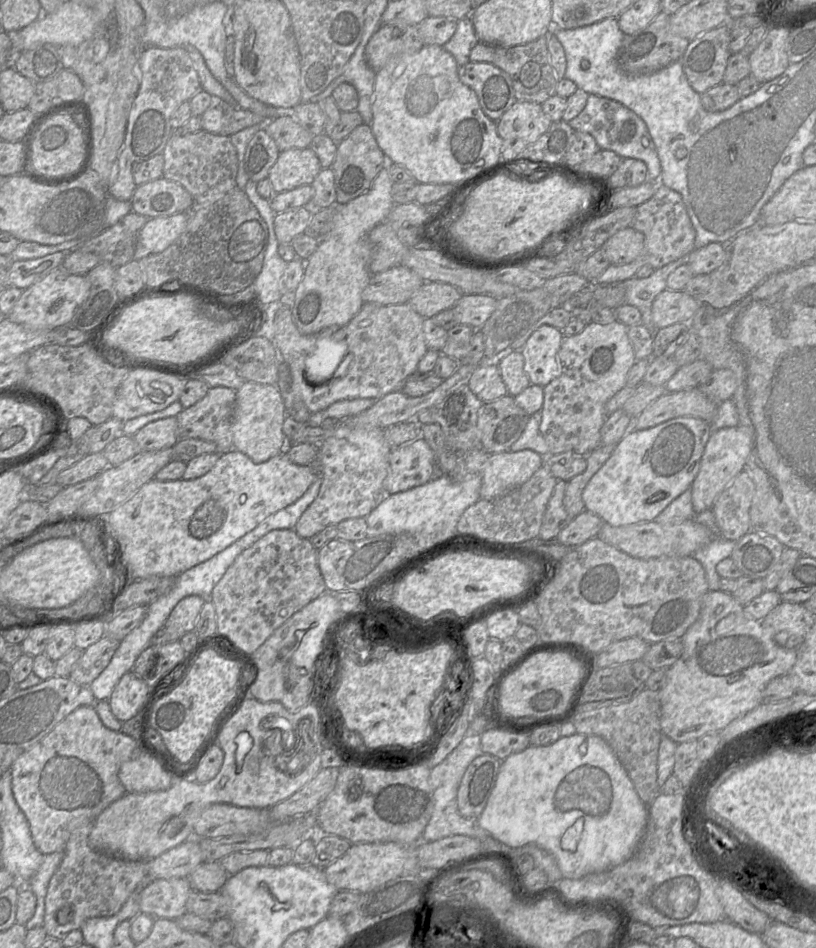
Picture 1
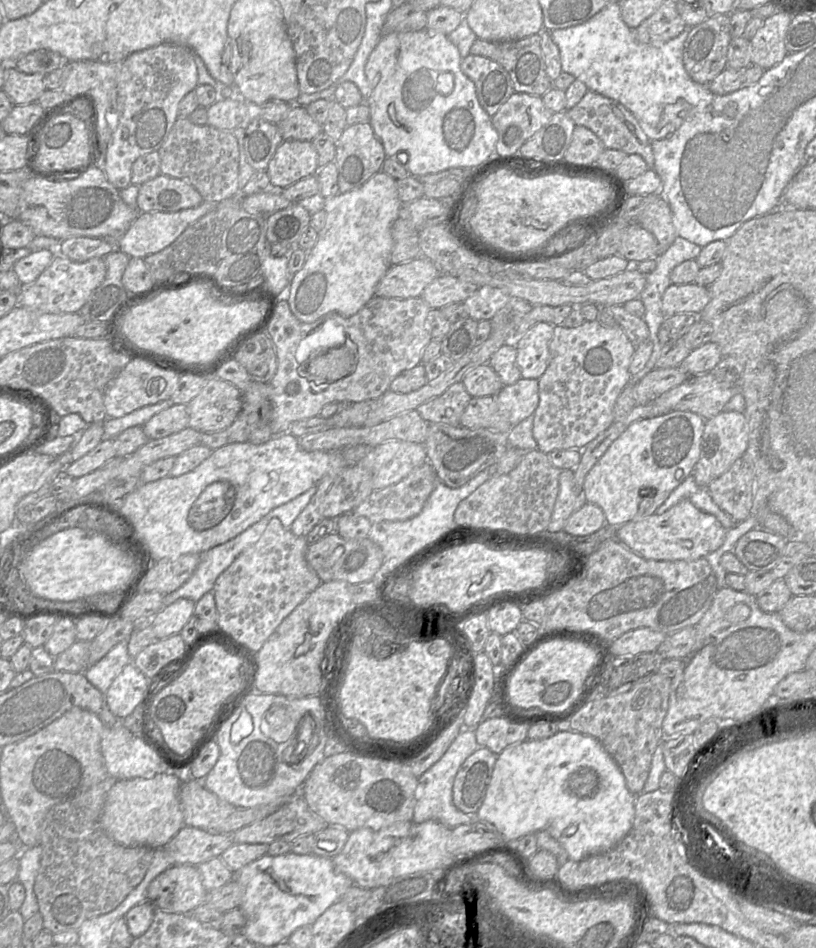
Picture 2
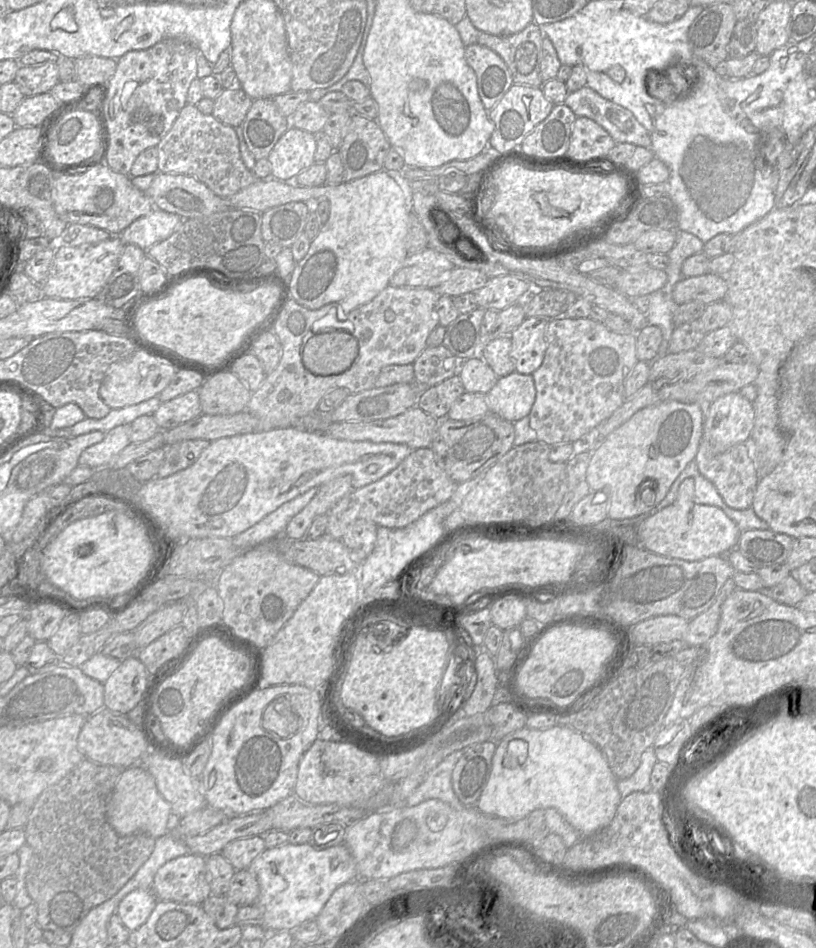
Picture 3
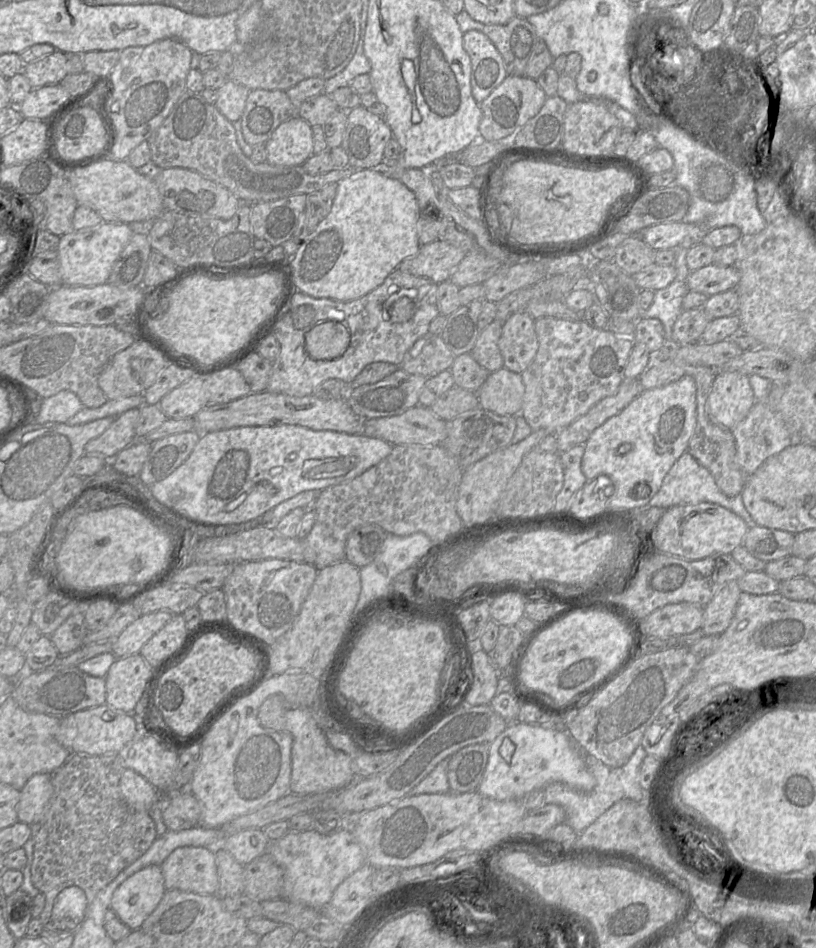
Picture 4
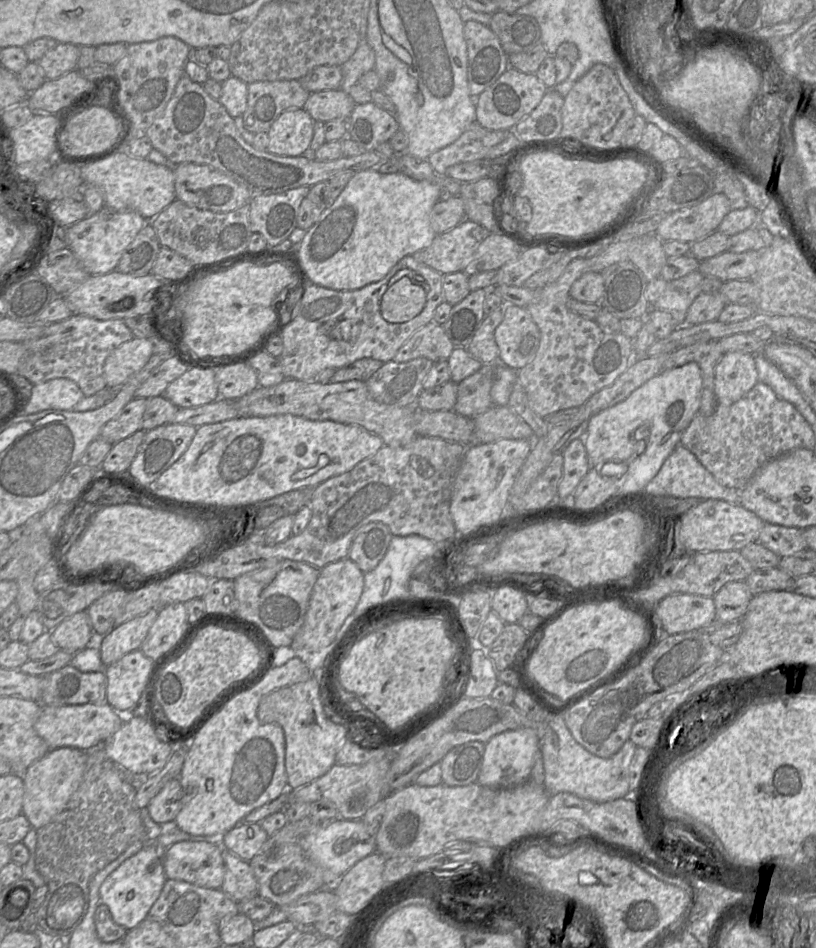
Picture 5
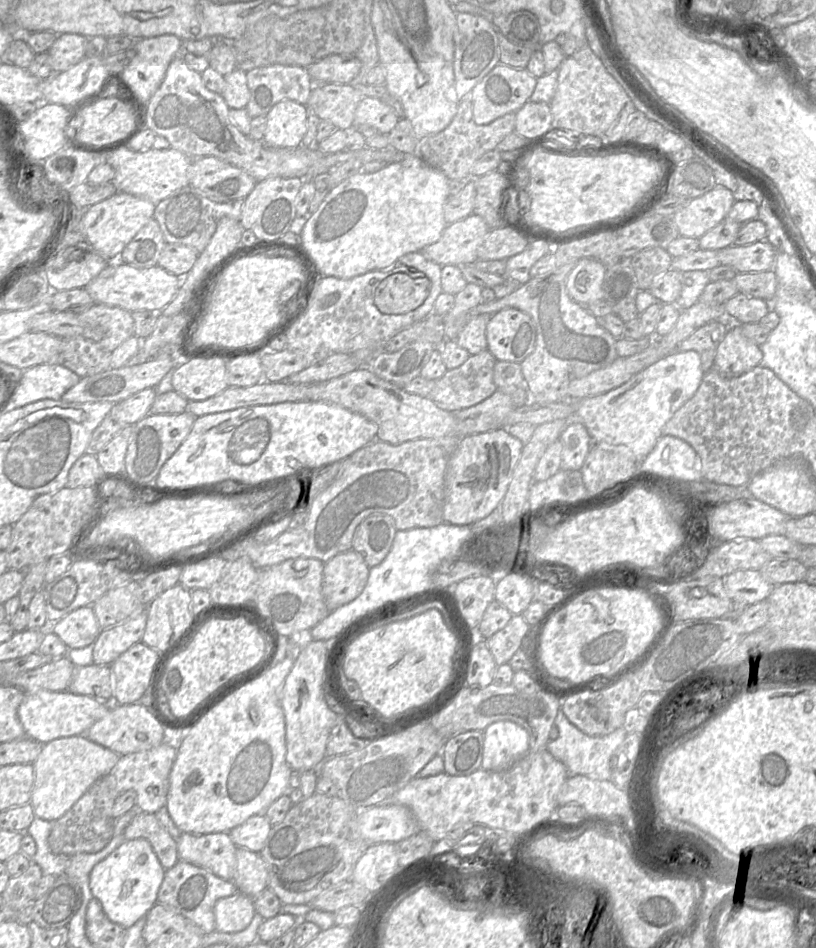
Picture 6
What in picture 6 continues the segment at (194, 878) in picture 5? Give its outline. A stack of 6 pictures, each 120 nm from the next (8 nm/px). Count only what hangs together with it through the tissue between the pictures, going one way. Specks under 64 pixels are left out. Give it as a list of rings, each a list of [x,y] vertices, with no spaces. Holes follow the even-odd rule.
[[[229,832],[182,833],[177,841],[179,859],[233,881],[236,875],[236,849]]]

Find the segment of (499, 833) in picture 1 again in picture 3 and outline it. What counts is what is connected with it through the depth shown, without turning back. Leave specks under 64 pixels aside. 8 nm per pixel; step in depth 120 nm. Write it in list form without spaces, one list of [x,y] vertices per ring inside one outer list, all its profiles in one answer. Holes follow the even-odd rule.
[[[556,725],[546,730],[523,727],[497,742],[487,783],[475,808],[487,816],[520,820],[536,809],[555,808],[582,837],[591,836],[610,824],[622,800],[618,779],[602,751],[590,738],[571,725]]]

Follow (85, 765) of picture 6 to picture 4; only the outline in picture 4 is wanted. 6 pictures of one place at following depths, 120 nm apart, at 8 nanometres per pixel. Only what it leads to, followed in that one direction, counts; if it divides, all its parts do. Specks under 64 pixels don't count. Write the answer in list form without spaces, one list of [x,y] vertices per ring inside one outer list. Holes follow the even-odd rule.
[[[50,773],[33,775],[20,790],[17,804],[18,821],[31,825],[39,821],[53,796]]]

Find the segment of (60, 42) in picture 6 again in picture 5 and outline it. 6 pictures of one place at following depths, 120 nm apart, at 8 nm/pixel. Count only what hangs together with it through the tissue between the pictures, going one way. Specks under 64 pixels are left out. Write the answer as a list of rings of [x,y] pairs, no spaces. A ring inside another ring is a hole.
[[[58,43],[38,61],[46,80],[54,80],[77,69],[80,47],[70,43]]]

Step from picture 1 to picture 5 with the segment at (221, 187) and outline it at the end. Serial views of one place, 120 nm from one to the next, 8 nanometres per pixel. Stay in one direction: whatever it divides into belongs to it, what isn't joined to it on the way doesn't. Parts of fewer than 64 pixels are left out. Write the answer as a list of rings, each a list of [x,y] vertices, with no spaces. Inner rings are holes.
[[[185,73],[162,114],[147,129],[146,136],[152,147],[172,164],[195,163],[209,166],[246,188],[251,198],[282,194],[301,186],[312,187],[343,170],[366,170],[390,160],[379,156],[375,151],[325,162],[311,159],[307,155],[290,157],[258,151],[242,138],[236,129],[234,118],[221,103],[213,99],[202,84],[193,82]]]

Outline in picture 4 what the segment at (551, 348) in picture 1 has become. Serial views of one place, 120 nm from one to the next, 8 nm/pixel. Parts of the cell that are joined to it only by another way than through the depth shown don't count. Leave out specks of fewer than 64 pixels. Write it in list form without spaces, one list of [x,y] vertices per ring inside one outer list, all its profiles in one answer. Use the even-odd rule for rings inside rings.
[[[524,312],[509,316],[502,324],[498,346],[503,357],[503,367],[521,374],[534,360],[539,342],[535,319]]]

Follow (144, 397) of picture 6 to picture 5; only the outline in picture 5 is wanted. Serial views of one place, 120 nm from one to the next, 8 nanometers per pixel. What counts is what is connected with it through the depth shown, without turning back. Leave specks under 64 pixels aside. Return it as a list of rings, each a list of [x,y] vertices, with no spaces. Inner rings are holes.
[[[133,398],[115,418],[102,427],[99,437],[110,444],[115,444],[141,430],[146,407],[147,399]]]

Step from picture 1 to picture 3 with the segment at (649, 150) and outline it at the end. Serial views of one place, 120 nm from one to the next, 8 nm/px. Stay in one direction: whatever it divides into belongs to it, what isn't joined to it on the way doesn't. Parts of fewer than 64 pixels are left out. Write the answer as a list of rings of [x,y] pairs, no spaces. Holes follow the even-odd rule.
[[[587,85],[567,94],[564,102],[576,117],[587,117],[605,129],[617,143],[631,143],[651,150],[651,137],[633,113],[603,98]]]

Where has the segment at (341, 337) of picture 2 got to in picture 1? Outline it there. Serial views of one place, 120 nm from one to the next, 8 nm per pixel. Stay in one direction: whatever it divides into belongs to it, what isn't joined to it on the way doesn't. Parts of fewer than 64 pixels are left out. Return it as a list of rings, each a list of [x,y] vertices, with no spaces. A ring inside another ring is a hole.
[[[317,335],[313,352],[305,361],[304,376],[313,384],[323,384],[329,381],[339,364],[348,353],[345,340]]]

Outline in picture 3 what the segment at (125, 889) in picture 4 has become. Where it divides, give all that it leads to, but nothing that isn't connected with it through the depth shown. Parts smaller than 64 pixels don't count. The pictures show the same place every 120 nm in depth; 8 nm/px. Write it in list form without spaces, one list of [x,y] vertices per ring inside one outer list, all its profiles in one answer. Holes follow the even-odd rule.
[[[136,889],[120,901],[115,914],[124,927],[132,932],[147,921],[157,901],[151,890]]]

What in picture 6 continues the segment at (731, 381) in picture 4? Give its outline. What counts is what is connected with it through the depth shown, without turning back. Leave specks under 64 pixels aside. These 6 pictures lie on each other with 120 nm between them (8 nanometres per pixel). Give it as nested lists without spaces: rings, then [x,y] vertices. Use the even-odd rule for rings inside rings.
[[[733,323],[716,350],[713,368],[733,378],[760,365],[761,360],[760,346],[742,334],[741,324]]]

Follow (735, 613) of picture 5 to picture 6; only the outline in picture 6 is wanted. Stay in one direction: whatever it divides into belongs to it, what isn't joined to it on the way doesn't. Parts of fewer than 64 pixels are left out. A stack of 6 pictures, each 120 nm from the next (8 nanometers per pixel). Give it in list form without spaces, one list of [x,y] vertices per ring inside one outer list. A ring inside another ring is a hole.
[[[738,570],[723,577],[724,587],[733,601],[744,601],[752,605],[763,600],[772,592],[774,586],[759,570]]]

